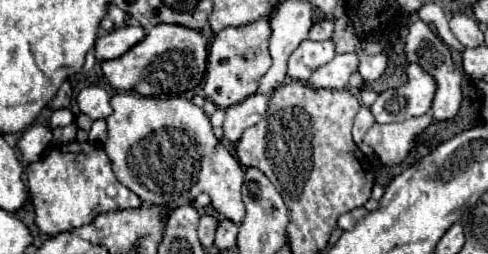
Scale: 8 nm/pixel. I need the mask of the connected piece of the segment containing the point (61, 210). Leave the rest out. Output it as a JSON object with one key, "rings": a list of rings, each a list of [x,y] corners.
{"rings":[[[88,141],[54,145],[44,159],[29,164],[26,171],[31,203],[36,211],[36,225],[48,237],[54,237],[74,227],[88,225],[102,211],[132,209],[142,205],[140,197],[126,189],[114,177],[112,163],[106,157],[104,149]]]}

